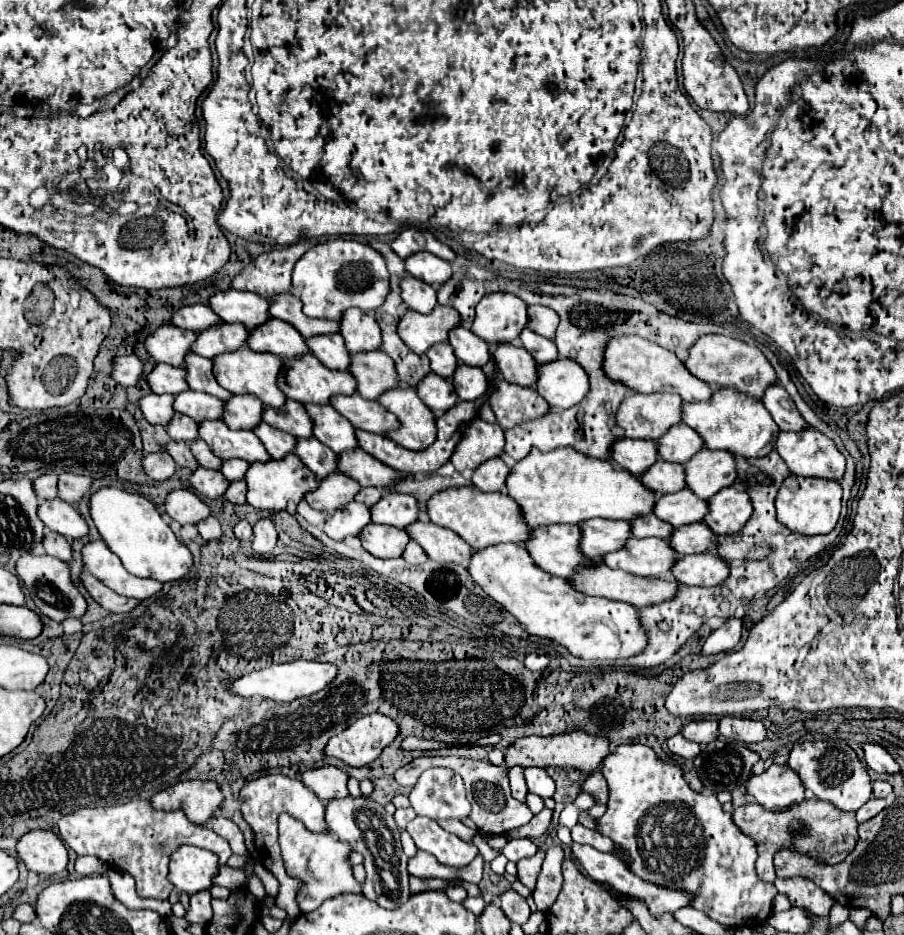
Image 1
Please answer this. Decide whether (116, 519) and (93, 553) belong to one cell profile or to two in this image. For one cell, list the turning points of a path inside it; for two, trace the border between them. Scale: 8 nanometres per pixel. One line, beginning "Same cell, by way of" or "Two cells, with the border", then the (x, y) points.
Two cells, with the border (101, 539), (120, 558), (124, 568), (130, 574), (142, 578), (153, 578), (163, 583)

